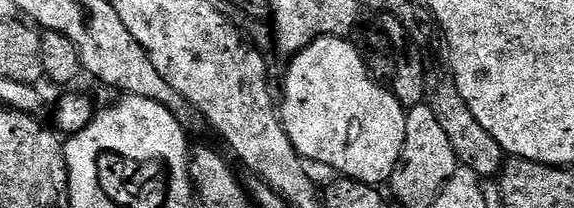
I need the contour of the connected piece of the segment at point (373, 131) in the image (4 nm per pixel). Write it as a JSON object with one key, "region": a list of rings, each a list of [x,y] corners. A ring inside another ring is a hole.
{"region":[[[323,36],[287,61],[288,69],[284,72],[284,97],[279,97],[278,100],[280,121],[284,123],[286,134],[290,138],[292,145],[296,147],[297,154],[303,159],[313,160],[314,162],[326,162],[326,166],[334,166],[334,170],[341,177],[357,180],[359,184],[384,186],[391,181],[398,158],[402,154],[402,146],[406,142],[406,118],[408,113],[398,102],[398,98],[394,98],[392,91],[385,87],[385,85],[383,88],[382,85],[375,84],[372,81],[372,76],[368,73],[368,68],[364,65],[364,60],[360,57],[359,50],[354,45],[348,43],[352,42],[338,36]]]}

